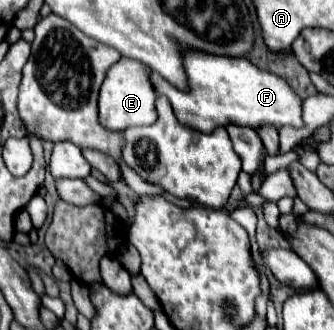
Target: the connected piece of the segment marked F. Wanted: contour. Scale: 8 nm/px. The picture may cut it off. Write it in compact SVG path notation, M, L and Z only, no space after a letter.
M183 51L183 69L187 75L187 89L173 89L169 81L159 77L155 71L149 71L149 79L157 95L165 95L171 101L175 117L185 127L197 131L213 131L221 125L243 125L259 127L263 123L281 127L303 127L301 119L301 99L287 85L285 79L267 73L243 57L221 57L205 51Z

